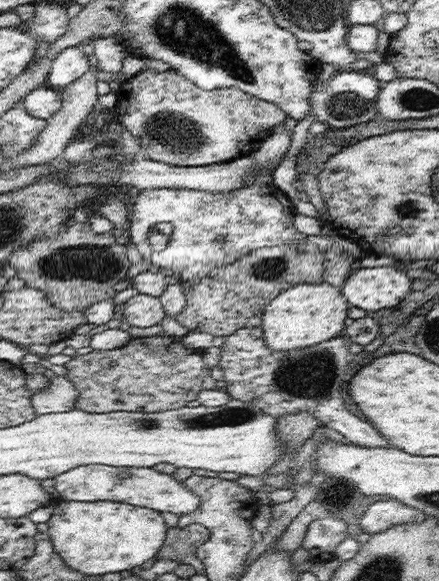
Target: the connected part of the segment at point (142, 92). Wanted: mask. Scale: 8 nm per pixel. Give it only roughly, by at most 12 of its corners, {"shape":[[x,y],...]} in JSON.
{"shape":[[144,68],[114,90],[140,157],[251,155],[289,118],[238,87]]}

